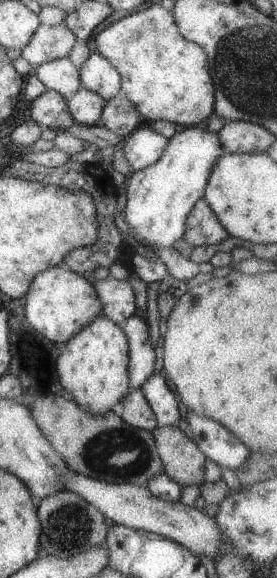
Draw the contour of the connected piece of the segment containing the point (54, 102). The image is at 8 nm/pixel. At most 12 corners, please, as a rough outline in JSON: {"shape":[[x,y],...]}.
{"shape":[[53,90],[31,102],[42,130],[68,130],[74,122],[66,99]]}

